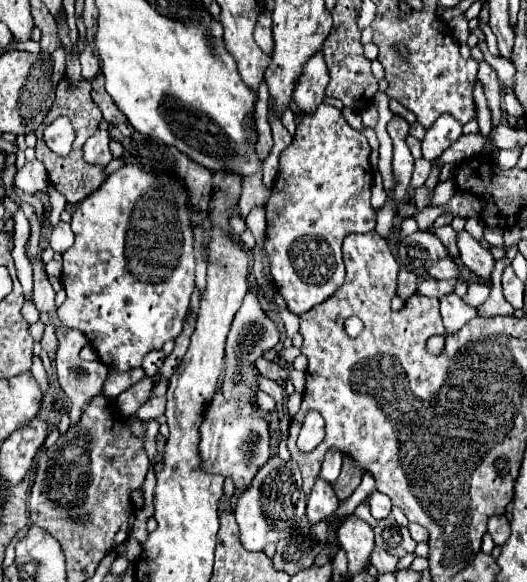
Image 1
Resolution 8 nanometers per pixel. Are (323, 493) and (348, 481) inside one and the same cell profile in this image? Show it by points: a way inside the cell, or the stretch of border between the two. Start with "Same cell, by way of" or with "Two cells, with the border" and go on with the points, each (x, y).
Two cells, with the border (332, 485), (332, 487), (334, 487), (334, 491), (336, 491), (337, 496), (339, 497), (339, 500), (341, 501)

